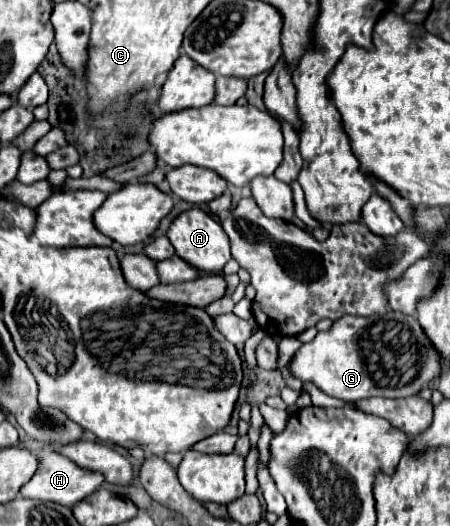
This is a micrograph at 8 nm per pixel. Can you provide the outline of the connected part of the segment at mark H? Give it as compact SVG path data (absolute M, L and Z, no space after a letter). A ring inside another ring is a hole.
M45 446L39 454L37 454L41 466L37 470L37 474L25 484L25 488L21 490L21 494L25 498L37 498L37 500L49 500L49 502L61 502L63 506L73 506L77 502L81 502L83 498L87 498L89 494L93 494L95 490L101 488L101 484L105 482L105 476L99 472L91 472L85 468L79 468L75 462L71 462L69 458L57 454L55 450L51 450L49 446Z

